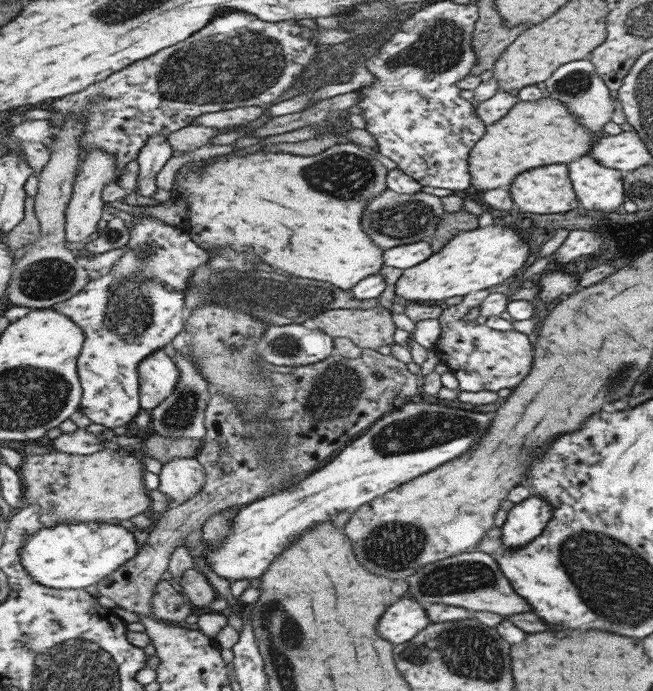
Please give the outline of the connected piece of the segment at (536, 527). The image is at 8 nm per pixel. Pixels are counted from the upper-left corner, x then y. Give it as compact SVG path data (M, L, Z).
M539 494L515 504L503 526L503 548L517 550L531 544L543 534L554 514L553 506Z

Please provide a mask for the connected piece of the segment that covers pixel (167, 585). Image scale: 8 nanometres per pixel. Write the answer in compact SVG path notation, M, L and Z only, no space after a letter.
M166 578L159 583L152 599L153 614L156 620L181 622L193 614L193 606L185 604L183 596L173 588L173 584Z

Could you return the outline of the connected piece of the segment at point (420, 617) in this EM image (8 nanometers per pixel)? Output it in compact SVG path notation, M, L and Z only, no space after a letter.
M404 598L385 612L385 620L381 620L381 634L387 640L393 640L393 644L405 644L416 639L431 624L425 606L416 600Z

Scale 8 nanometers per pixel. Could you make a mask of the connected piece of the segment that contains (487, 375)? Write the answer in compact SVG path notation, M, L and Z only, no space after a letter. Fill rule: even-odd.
M471 292L462 297L461 304L444 309L438 318L441 322L441 334L436 344L439 360L446 363L458 381L458 388L465 392L516 389L529 376L533 366L535 350L534 345L531 346L531 337L516 329L509 332L497 331L486 324L463 319L474 305L482 302L485 295L483 292Z

